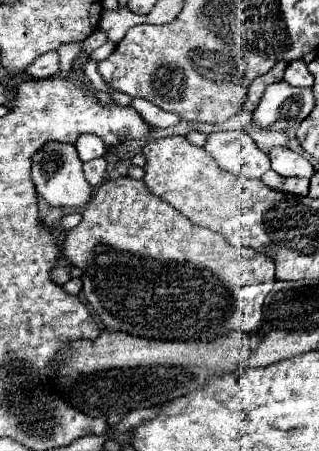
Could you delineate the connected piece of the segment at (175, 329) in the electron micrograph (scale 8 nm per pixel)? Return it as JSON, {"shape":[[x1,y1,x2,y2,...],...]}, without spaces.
{"shape":[[131,177,109,179,101,187,97,187,93,199,85,207,83,221,77,225,77,229,71,229,71,231,65,233,63,257,67,257,71,263,75,263,83,271,83,275,81,275,83,293,85,293,87,301,91,303,91,307,95,309,95,313,99,315,99,319,103,321,103,325,109,331,125,331,125,333,135,335,135,337,159,339,159,341,173,341,173,339,213,341,213,339,219,339,219,337,227,335,227,331,233,331,233,329,243,331,243,333,257,333,261,329,263,299,267,297,267,293,273,289,273,283,275,283,275,263,271,261,271,257,267,257,267,255,263,255,263,253,259,253,251,247,233,247,219,233,195,225,193,221,183,217,179,211,175,211,171,205,167,205,159,197,151,195,143,181,135,181]]}

